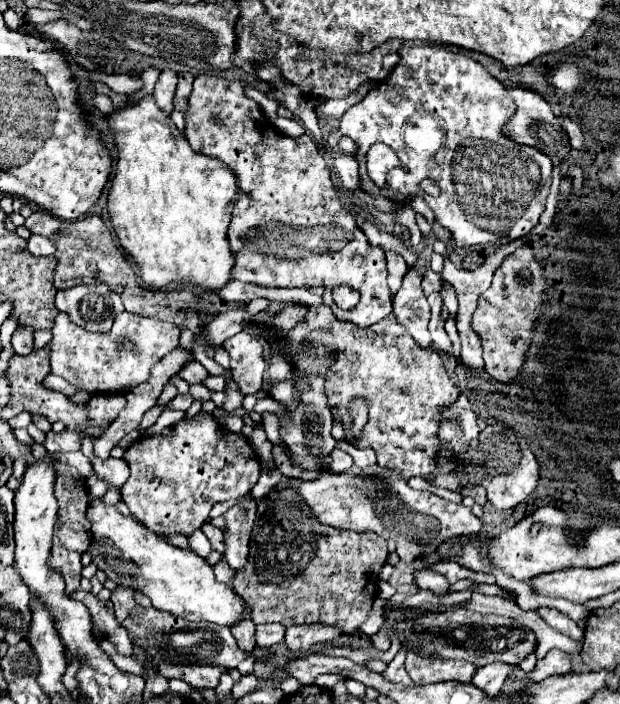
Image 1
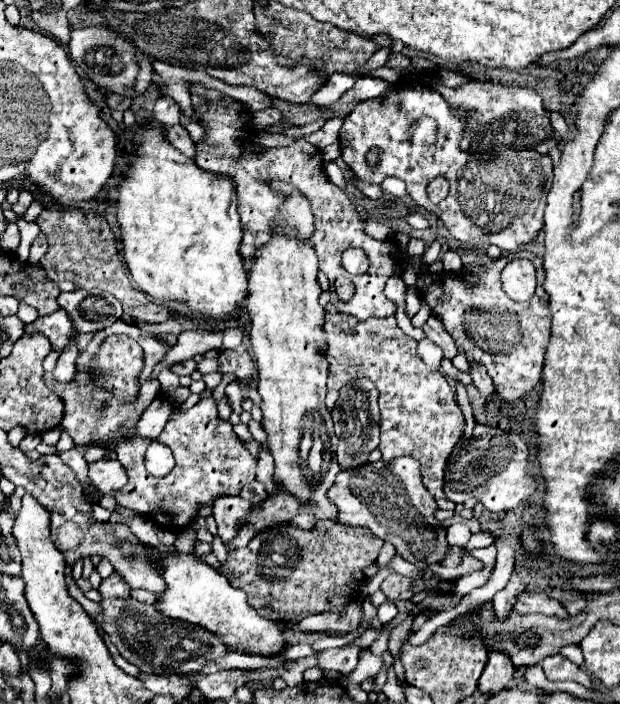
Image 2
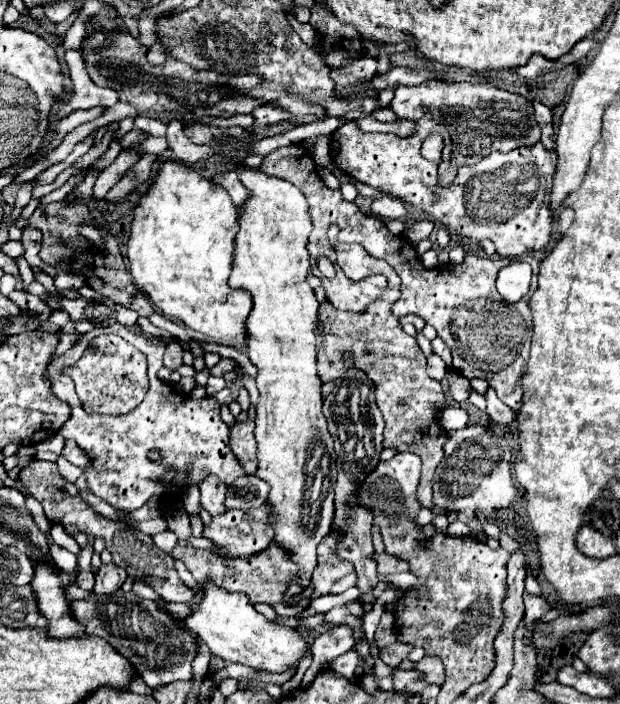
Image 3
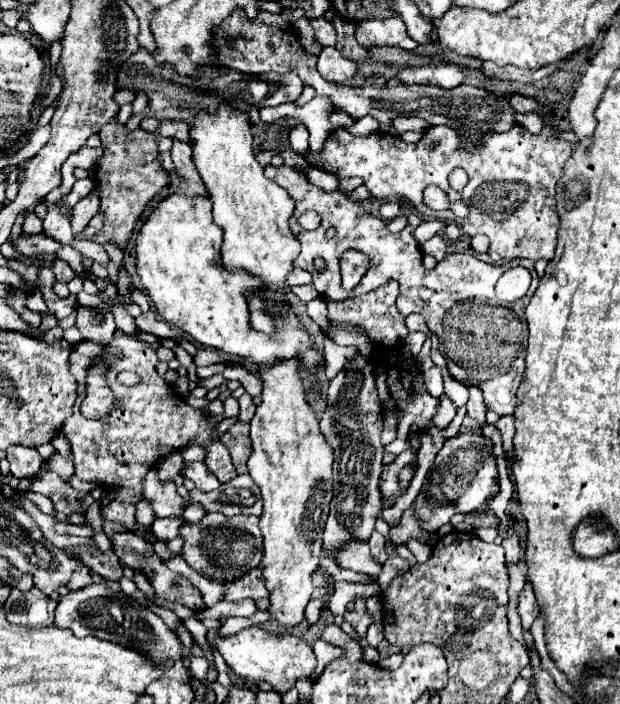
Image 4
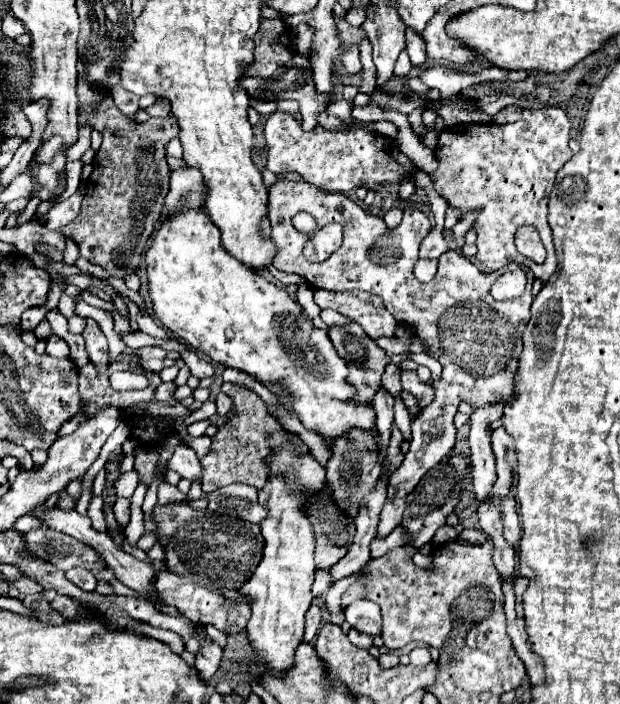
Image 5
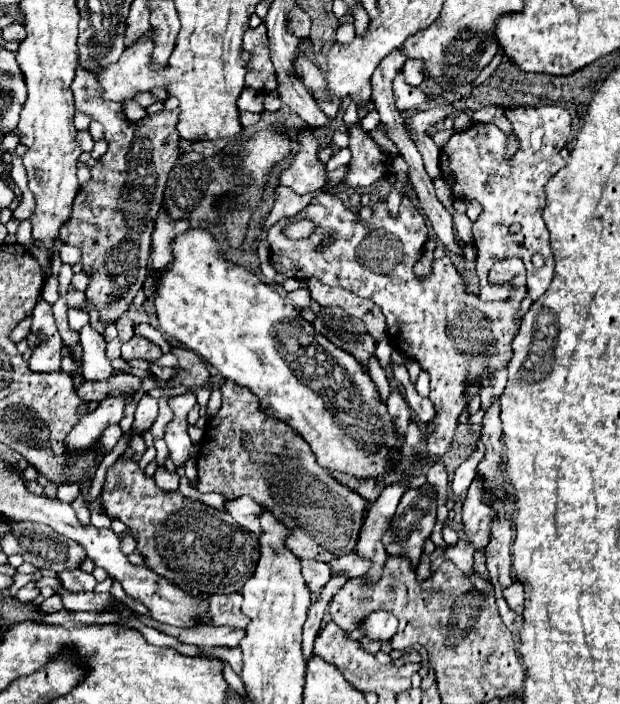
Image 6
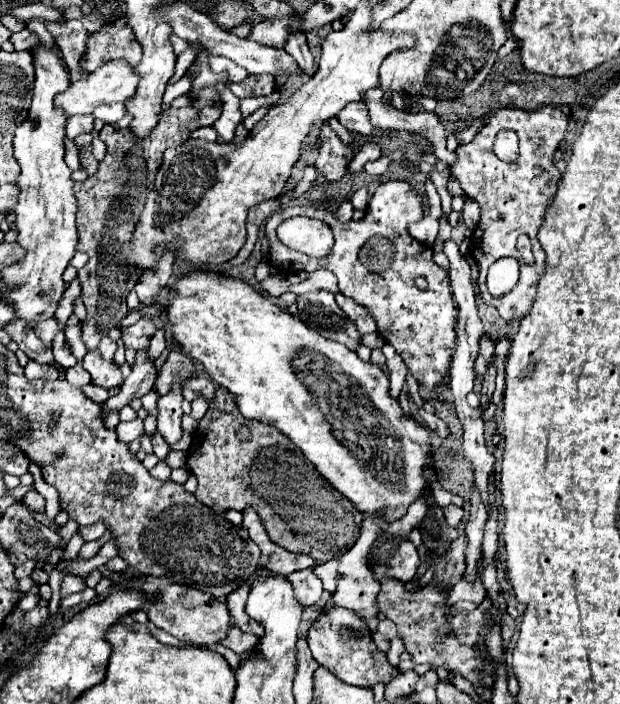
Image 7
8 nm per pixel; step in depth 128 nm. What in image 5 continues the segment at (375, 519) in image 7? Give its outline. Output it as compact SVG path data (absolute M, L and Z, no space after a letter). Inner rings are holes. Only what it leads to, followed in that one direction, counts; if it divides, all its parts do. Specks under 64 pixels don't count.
M280 178L280 182L272 184L269 191L268 216L272 228L271 238L274 238L274 242L278 246L278 256L274 260L274 266L278 270L300 274L314 290L326 288L326 290L344 292L344 290L358 288L358 290L364 290L370 294L378 294L384 300L384 306L392 312L392 316L402 324L410 324L416 330L416 336L420 340L424 340L424 344L430 348L432 356L442 364L442 380L434 382L434 388L436 388L434 402L428 404L418 414L418 418L412 422L410 450L404 456L400 468L388 478L388 498L386 498L386 504L382 508L380 524L378 524L378 538L384 538L400 524L402 512L406 508L406 496L412 492L412 488L416 488L420 478L432 466L436 466L442 458L448 456L448 452L452 452L454 440L456 440L454 414L458 412L458 404L464 400L464 402L470 402L474 408L482 408L488 404L508 404L514 400L514 396L516 396L514 394L514 378L518 372L518 362L520 362L518 358L522 352L522 332L530 320L530 302L526 302L526 308L498 308L496 306L498 302L490 296L490 286L496 282L498 274L496 272L482 272L476 264L472 264L468 258L464 258L462 254L458 254L454 250L448 250L444 256L440 256L440 266L438 266L434 280L430 280L428 284L422 284L414 276L412 270L414 270L414 264L418 262L420 242L430 232L430 220L418 208L406 208L403 212L403 222L400 224L400 258L374 258L372 256L376 252L374 244L382 236L392 234L392 230L390 228L386 230L386 224L382 218L366 214L354 200L350 200L348 196L344 196L340 192L329 192L316 188L312 184L306 184L306 182L288 182L288 180ZM302 210L310 212L318 220L318 228L322 228L330 222L338 222L344 228L344 244L330 258L326 258L326 262L310 264L302 256L304 244L308 242L310 234L296 232L296 228L290 222L292 216L302 212Z

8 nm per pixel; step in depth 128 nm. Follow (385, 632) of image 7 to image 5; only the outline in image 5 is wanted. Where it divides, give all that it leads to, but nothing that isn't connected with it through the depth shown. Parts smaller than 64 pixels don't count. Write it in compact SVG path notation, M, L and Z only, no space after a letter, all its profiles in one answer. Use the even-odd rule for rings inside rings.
M358 599L352 602L345 610L345 620L356 630L366 632L370 636L380 634L382 630L382 618L380 618L380 606L372 604L370 600Z

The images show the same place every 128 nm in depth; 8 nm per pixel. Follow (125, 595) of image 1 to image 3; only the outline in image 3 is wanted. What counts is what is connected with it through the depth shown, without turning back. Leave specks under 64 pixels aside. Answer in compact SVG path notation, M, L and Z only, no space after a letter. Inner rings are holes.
M108 564L108 566L100 566L98 574L96 574L96 586L94 586L94 594L108 594L108 592L116 592L126 581L127 572L116 564Z

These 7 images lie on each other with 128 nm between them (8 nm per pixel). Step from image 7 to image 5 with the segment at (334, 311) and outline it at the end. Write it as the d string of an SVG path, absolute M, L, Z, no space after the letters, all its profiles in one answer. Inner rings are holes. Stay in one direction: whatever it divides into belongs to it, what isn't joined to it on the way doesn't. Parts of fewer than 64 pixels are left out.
M352 322L348 326L342 326L342 328L336 328L332 326L330 328L330 340L338 352L340 358L344 358L346 366L348 366L348 384L352 384L356 388L356 396L352 400L348 400L350 404L366 404L366 406L372 406L372 400L374 400L374 394L380 390L380 380L382 380L382 374L384 374L384 366L390 364L390 358L386 356L386 352L382 348L378 348L374 344L374 340L362 330L360 324Z

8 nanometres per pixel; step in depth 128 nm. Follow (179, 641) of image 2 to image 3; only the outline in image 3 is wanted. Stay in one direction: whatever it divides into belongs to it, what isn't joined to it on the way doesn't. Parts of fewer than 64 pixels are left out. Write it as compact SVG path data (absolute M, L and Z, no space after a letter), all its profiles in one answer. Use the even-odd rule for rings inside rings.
M118 590L114 596L112 594L104 594L104 596L92 594L88 600L74 600L72 612L74 612L74 618L86 628L88 636L108 640L122 656L126 656L128 662L134 666L136 674L142 676L142 680L150 688L190 678L192 660L196 658L196 654L178 650L176 646L156 644L154 640L148 640L148 636L142 630L142 620L146 620L146 618L150 620L150 614L154 614L154 618L158 618L160 610L158 610L156 602L144 600L144 598L136 596L134 592L126 594L126 592Z

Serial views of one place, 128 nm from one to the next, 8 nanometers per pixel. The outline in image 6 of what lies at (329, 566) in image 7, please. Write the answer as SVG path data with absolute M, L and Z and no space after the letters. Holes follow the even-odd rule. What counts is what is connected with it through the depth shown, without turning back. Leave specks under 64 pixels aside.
M354 552L344 554L338 560L332 560L328 566L332 570L346 570L350 574L350 578L356 578L356 576L368 572L368 560L362 560L362 556L356 556Z

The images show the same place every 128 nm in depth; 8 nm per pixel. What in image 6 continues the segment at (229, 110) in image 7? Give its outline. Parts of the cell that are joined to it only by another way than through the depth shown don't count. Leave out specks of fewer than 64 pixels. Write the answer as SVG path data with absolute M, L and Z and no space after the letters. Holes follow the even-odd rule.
M250 88L244 90L238 98L238 108L240 108L240 112L244 112L244 110L254 110L254 112L264 110L264 94L250 90Z

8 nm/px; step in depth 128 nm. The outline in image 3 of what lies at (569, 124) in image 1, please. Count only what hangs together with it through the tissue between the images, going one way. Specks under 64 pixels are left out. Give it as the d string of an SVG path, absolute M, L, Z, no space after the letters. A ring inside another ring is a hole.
M540 102L534 104L534 114L536 114L536 120L538 124L552 124L552 110Z

